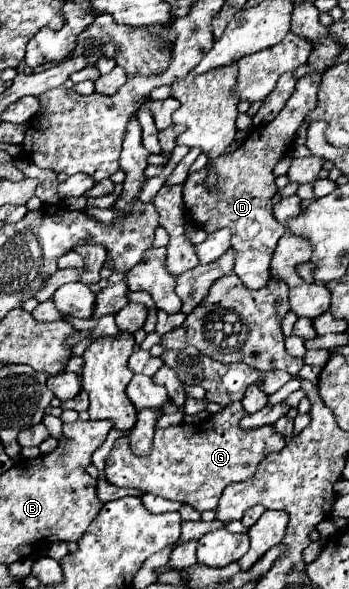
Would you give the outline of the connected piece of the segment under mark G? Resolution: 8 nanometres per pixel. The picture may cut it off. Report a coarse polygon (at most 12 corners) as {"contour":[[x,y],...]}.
{"contour":[[235,402],[199,424],[157,428],[147,456],[121,436],[113,486],[217,510],[229,484],[287,444],[241,430]]}

